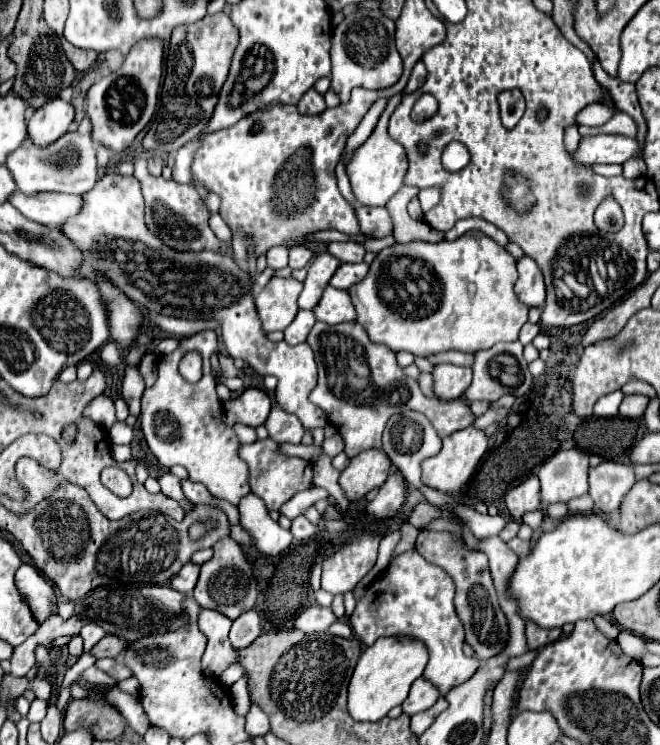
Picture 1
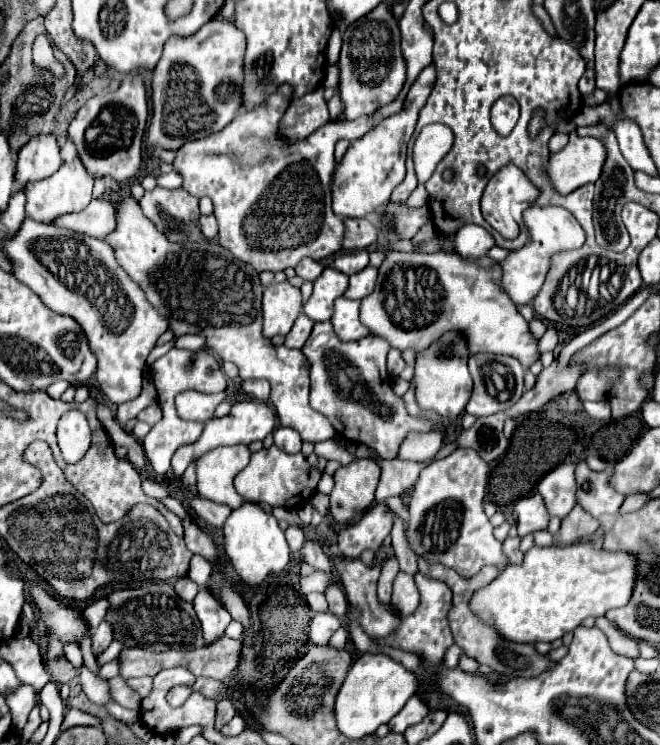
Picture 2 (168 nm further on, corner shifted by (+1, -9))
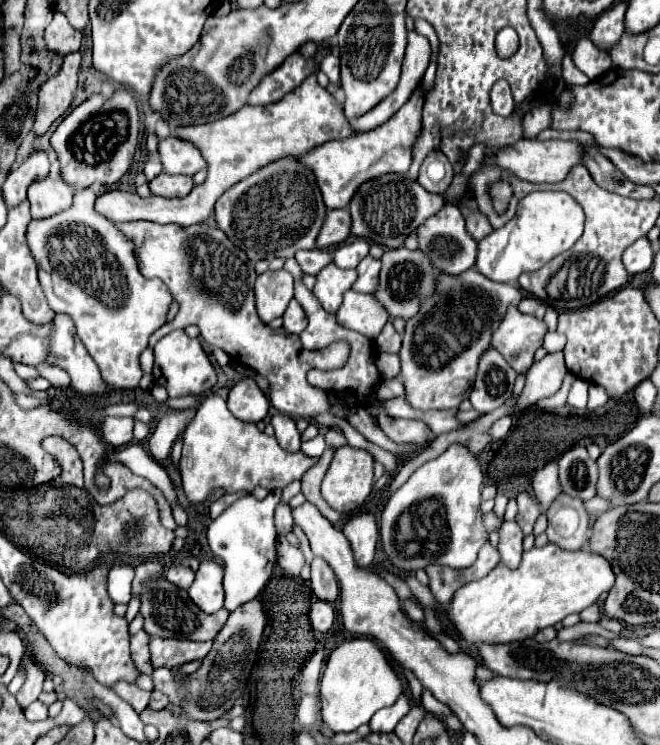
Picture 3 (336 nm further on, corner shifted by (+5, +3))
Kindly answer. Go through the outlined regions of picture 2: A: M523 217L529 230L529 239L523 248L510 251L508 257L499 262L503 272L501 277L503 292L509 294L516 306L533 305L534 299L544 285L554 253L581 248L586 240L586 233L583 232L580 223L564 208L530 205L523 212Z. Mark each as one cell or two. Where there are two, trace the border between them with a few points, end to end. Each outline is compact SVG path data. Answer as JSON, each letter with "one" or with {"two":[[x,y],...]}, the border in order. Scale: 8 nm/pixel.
{"A":"one"}

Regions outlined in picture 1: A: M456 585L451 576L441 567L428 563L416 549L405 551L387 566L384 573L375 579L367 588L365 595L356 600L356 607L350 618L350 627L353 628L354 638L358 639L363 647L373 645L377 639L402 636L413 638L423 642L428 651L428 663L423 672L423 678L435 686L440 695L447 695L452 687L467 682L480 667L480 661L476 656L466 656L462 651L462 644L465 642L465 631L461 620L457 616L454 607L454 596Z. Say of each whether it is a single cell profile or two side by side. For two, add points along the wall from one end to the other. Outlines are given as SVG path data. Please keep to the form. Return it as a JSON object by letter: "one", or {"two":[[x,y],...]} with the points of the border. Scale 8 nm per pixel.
{"A":"one"}

